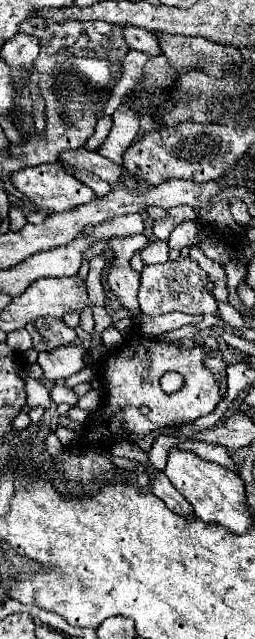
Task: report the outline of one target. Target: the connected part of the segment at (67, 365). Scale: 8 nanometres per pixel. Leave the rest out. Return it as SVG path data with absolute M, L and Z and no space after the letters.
M60 346L50 352L38 354L38 364L44 370L44 378L58 380L68 378L86 366L86 348L82 346Z

